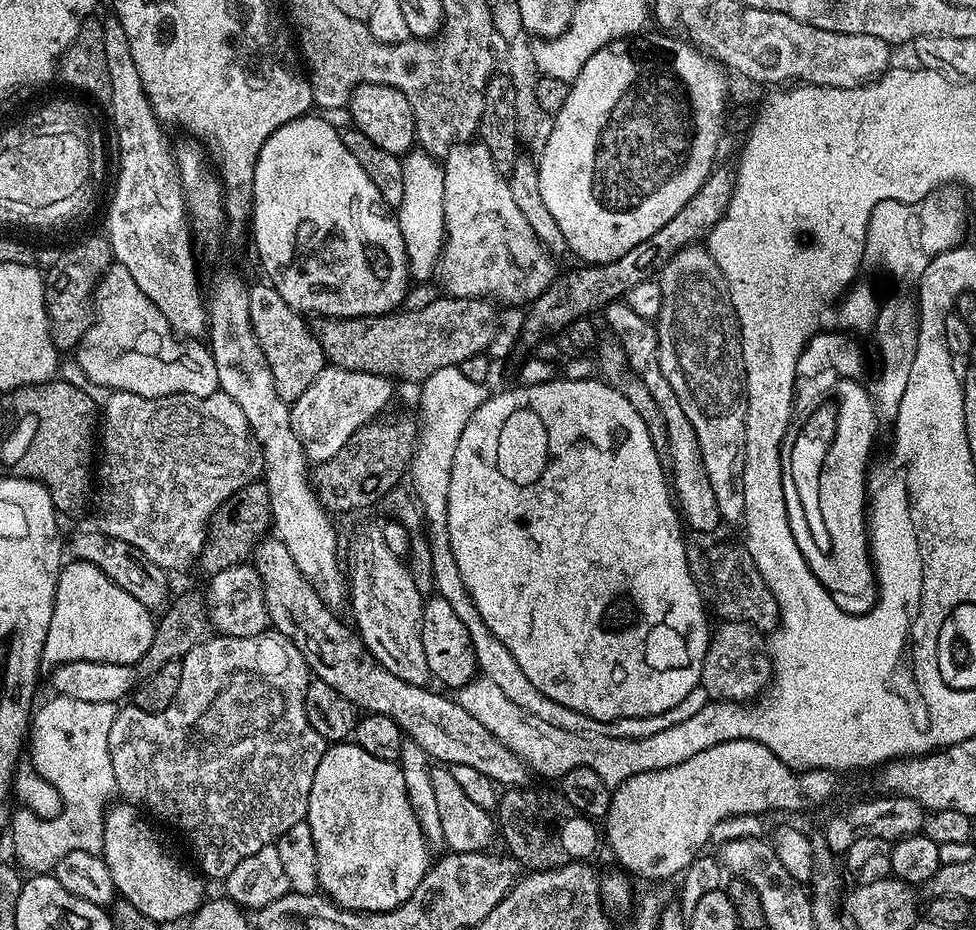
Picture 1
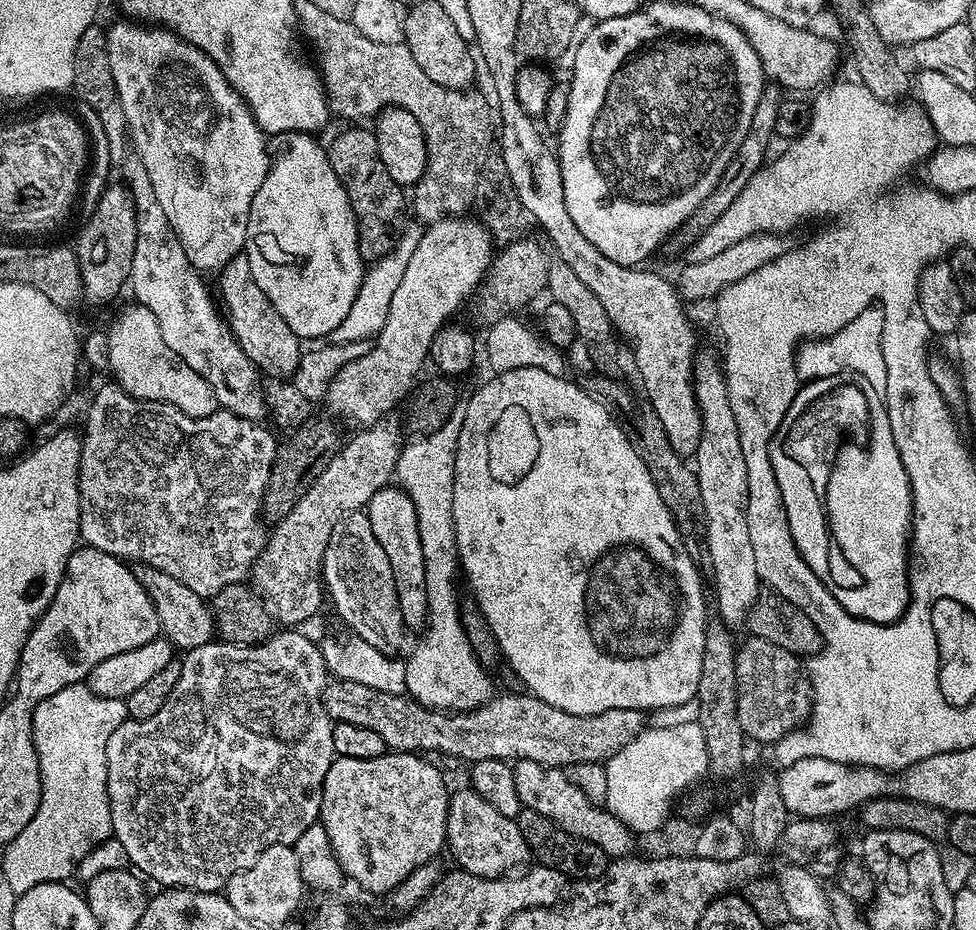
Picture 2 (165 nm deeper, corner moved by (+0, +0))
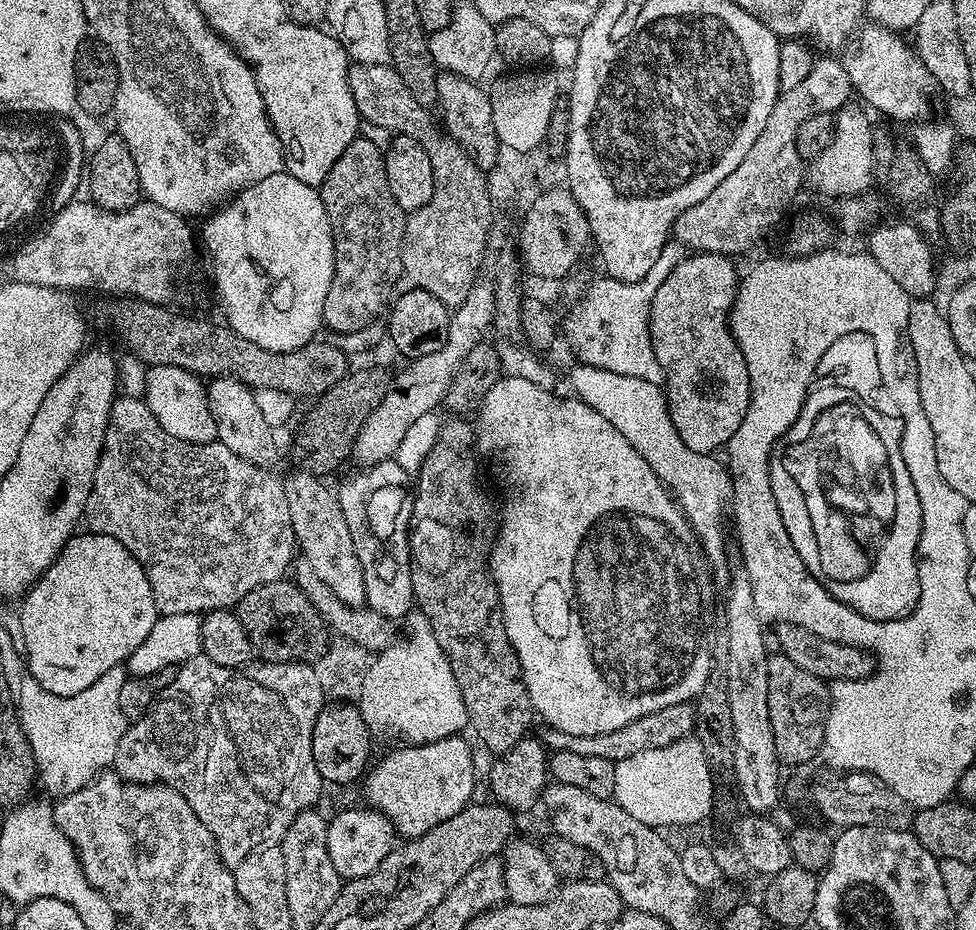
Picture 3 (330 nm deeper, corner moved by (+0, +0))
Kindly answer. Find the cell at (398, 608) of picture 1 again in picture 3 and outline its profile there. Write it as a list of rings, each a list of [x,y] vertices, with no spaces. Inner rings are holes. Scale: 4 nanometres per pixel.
[[[296,472],[284,480],[299,555],[314,566],[314,574],[318,574],[318,578],[322,578],[322,582],[326,582],[326,586],[330,586],[330,590],[334,590],[334,594],[346,602],[346,606],[365,607],[367,596],[362,562],[354,548],[350,526],[346,526],[346,514],[342,512],[339,495],[333,489],[331,492],[320,481],[323,479],[319,475],[308,472]]]

